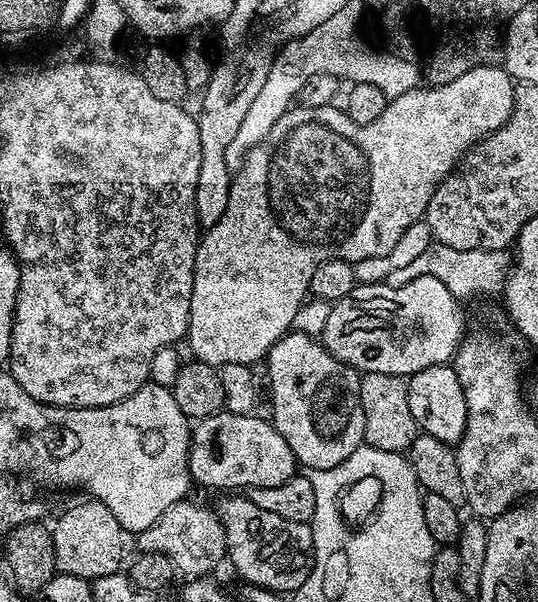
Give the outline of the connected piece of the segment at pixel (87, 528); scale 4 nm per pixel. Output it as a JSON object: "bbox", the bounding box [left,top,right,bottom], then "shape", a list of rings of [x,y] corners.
{"bbox":[51,498,126,582],"shape":[[[85,498],[82,504],[73,504],[54,524],[51,524],[53,548],[54,548],[54,566],[56,571],[62,576],[78,576],[90,582],[103,578],[107,574],[121,572],[121,559],[125,556],[126,533],[119,526],[115,514],[103,506],[103,502],[92,498]]]}

